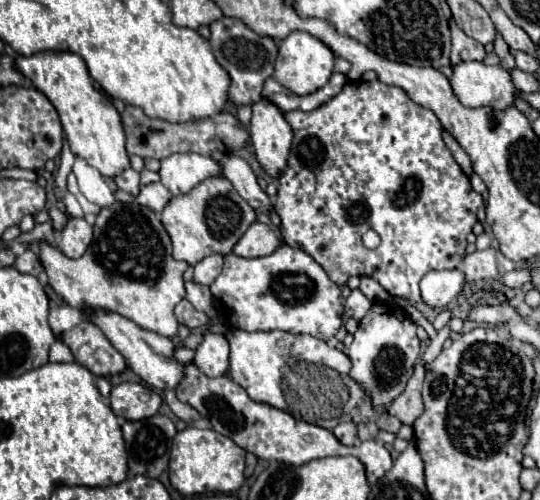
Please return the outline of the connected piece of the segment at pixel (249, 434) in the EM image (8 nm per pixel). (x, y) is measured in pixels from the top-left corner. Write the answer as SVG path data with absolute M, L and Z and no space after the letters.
M191 364L191 370L187 370L187 378L183 380L183 386L179 386L179 390L175 392L179 400L197 408L201 416L211 422L213 430L231 438L237 446L255 454L261 460L277 460L293 466L303 466L315 458L355 456L363 462L369 484L377 482L393 466L391 454L383 444L375 440L365 440L365 442L357 442L355 446L345 446L333 436L333 432L303 420L295 420L291 414L277 410L273 406L253 402L247 396L247 392L239 384L235 384L229 376L207 378L195 364Z

